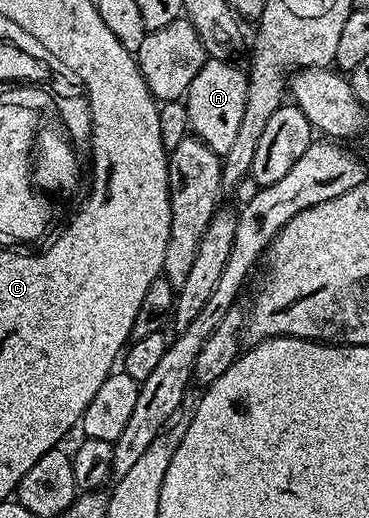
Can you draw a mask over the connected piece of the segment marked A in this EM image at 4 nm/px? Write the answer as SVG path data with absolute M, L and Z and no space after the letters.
M208 60L201 72L193 76L193 84L189 84L185 95L190 133L200 138L212 152L220 156L229 152L229 147L237 136L237 128L241 128L241 116L245 116L249 78L244 71L242 74L239 68L230 62Z

